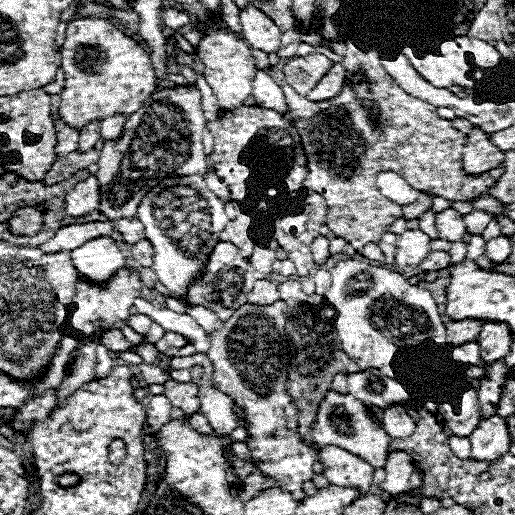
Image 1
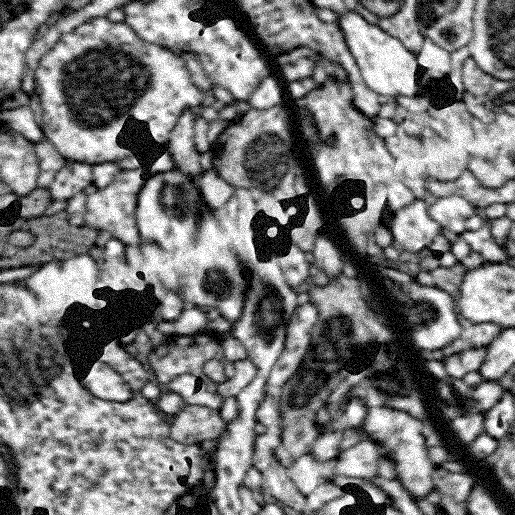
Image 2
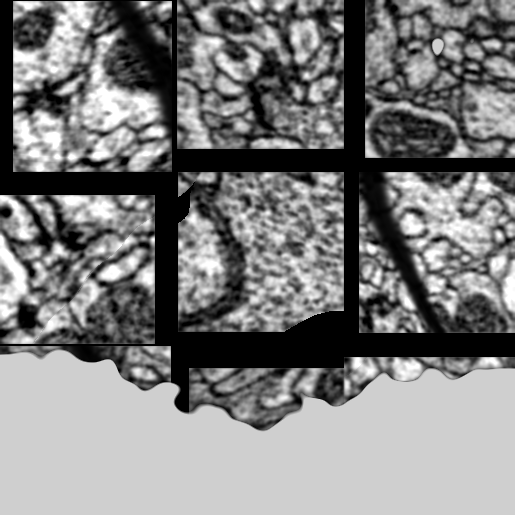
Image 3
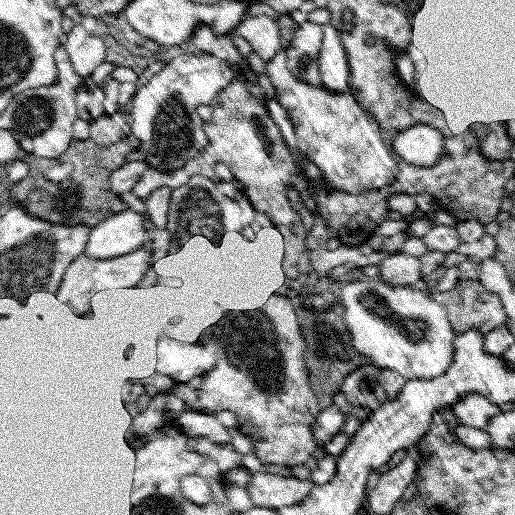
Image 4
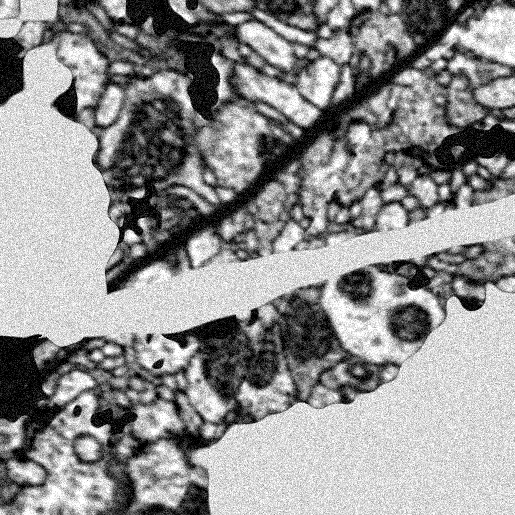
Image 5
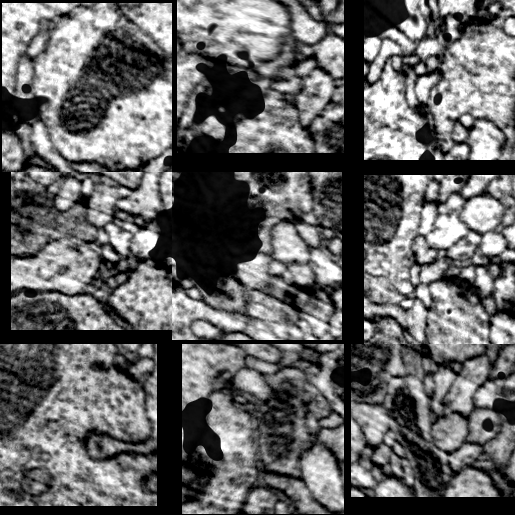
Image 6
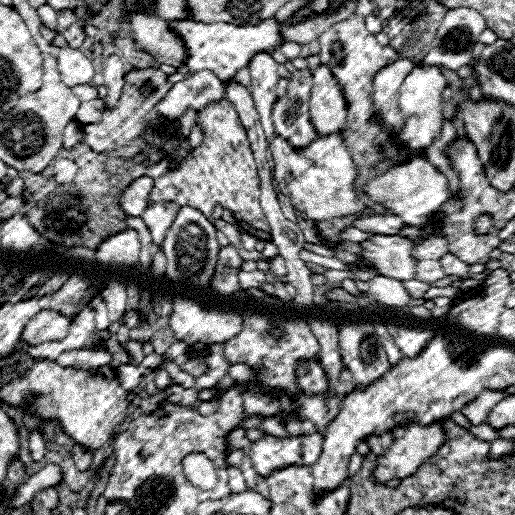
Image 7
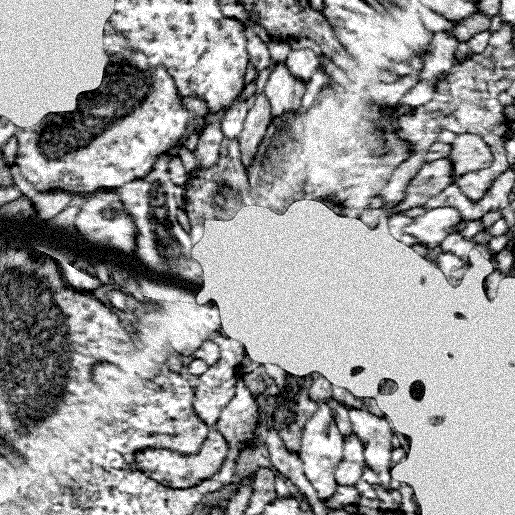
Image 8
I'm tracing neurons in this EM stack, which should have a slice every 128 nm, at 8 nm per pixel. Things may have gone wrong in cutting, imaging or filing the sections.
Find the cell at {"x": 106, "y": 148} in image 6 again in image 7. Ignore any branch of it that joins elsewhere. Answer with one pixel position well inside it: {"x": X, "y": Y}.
{"x": 75, "y": 69}

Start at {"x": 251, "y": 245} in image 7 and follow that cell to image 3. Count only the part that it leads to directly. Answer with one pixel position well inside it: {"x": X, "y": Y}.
{"x": 437, "y": 256}

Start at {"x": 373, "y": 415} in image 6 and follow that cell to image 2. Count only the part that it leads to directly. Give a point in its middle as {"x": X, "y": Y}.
{"x": 401, "y": 434}

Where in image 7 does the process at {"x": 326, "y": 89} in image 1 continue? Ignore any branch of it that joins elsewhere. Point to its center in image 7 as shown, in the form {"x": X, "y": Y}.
{"x": 327, "y": 109}

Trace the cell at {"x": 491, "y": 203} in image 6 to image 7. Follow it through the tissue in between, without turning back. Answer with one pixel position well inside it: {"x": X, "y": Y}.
{"x": 429, "y": 272}

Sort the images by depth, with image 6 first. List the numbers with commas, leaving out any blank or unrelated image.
6, 8, 2, 3, 1, 5, 4, 7

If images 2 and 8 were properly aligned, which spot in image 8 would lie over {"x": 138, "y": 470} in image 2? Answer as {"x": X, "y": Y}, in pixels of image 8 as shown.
{"x": 160, "y": 449}

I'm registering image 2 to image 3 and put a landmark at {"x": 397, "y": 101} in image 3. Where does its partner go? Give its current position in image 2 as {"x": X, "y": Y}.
{"x": 388, "y": 264}

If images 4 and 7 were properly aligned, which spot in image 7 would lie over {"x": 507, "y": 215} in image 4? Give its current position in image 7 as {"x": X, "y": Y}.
{"x": 503, "y": 249}

